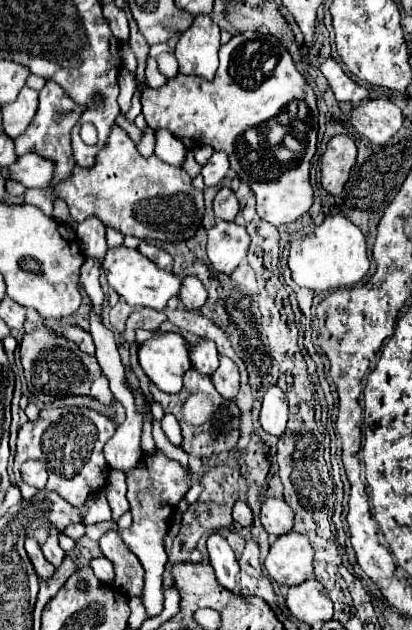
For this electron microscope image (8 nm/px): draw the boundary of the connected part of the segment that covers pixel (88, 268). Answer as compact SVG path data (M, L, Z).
M88 258L82 268L80 268L80 282L86 290L86 294L90 296L90 300L94 302L96 306L96 314L100 316L100 308L102 308L102 290L100 290L100 282L98 282L98 274L100 274L100 262L98 260L92 260Z

